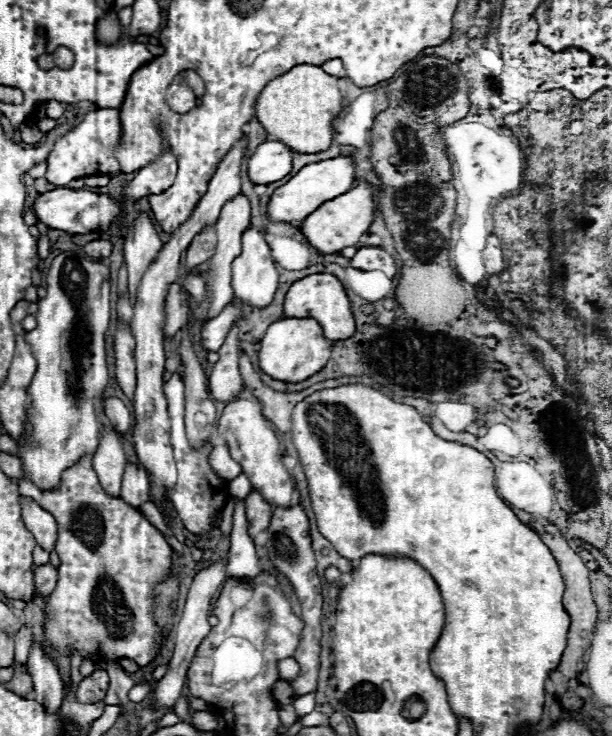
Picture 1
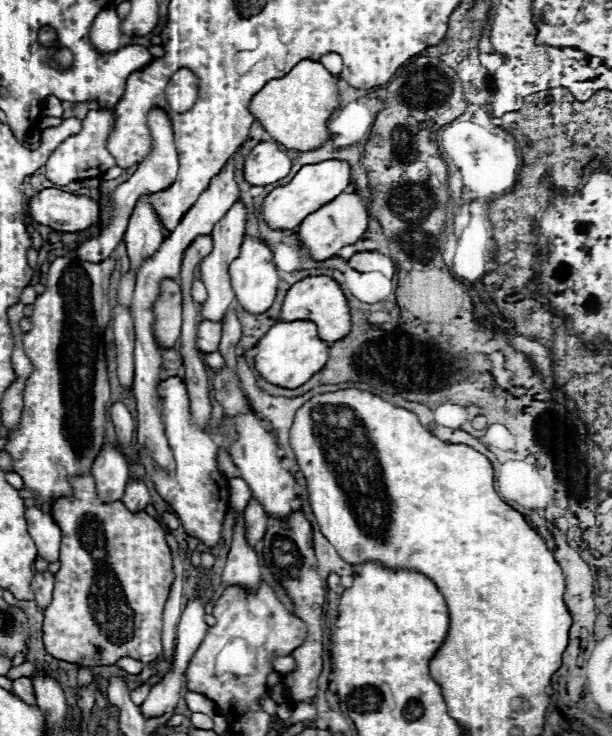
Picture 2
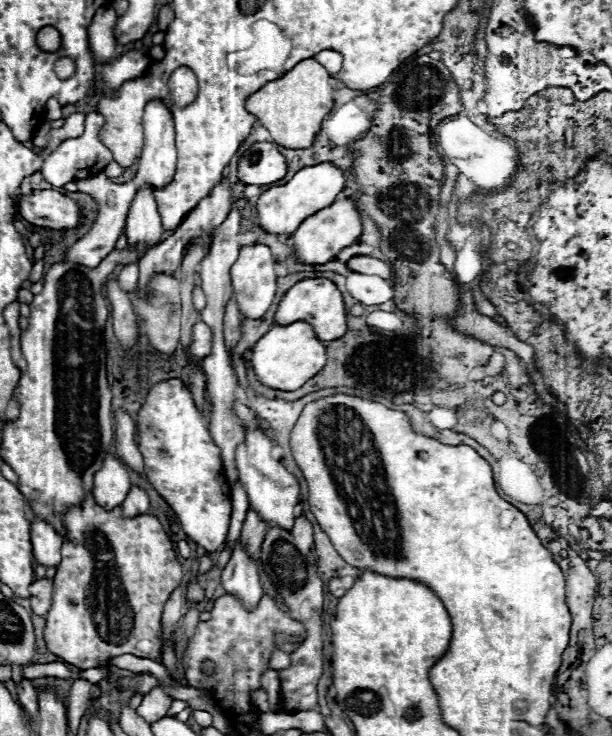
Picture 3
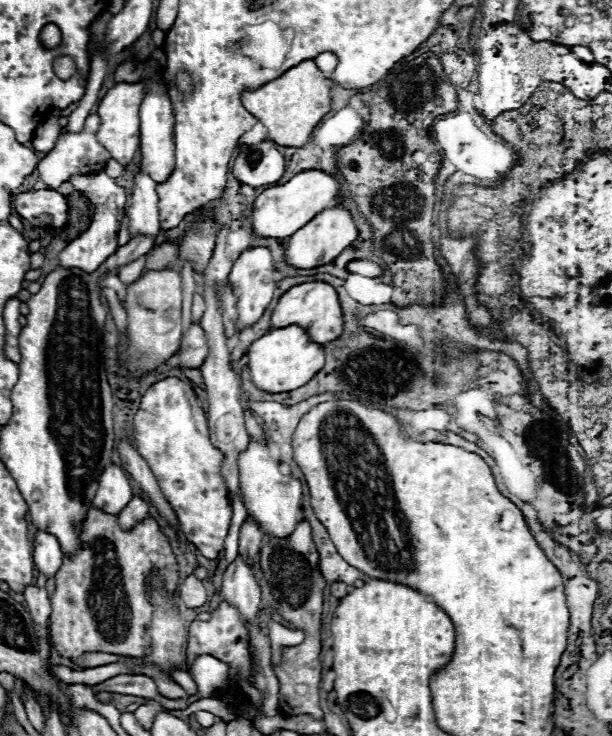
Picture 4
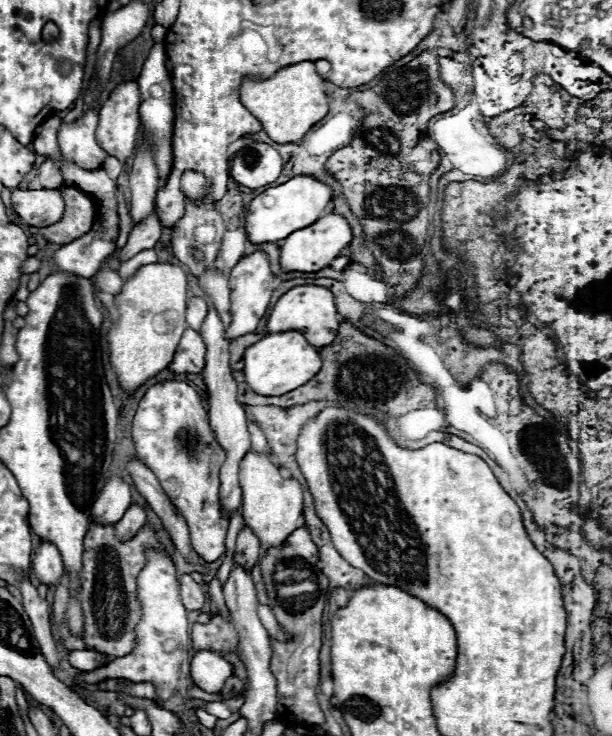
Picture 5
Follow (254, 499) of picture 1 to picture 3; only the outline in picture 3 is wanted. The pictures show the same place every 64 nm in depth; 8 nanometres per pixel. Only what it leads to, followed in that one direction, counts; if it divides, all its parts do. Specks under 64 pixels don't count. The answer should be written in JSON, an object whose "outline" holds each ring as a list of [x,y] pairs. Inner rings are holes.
{"outline":[[[250,510],[246,514],[246,520],[244,520],[244,526],[242,526],[242,536],[240,536],[240,542],[244,542],[246,554],[256,556],[256,552],[260,550],[260,546],[264,542],[266,532],[268,532],[268,524],[262,522],[260,516],[254,510]]]}

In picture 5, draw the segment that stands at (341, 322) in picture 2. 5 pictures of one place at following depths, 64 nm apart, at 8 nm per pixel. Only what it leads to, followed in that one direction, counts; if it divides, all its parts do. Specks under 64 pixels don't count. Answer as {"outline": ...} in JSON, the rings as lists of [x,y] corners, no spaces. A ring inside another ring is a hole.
{"outline":[[[296,286],[288,290],[284,296],[280,296],[280,300],[274,304],[268,316],[270,334],[284,332],[284,330],[300,330],[306,336],[308,344],[316,348],[328,346],[328,342],[336,338],[338,326],[340,326],[340,316],[334,306],[334,296],[328,288],[322,288],[322,286]]]}

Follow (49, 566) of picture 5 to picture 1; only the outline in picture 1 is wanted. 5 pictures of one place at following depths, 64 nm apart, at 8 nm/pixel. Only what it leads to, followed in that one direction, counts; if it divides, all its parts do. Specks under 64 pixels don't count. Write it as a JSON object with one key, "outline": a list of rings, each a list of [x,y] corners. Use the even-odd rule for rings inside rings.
{"outline":[[[20,496],[20,506],[22,506],[22,518],[26,528],[32,532],[36,542],[52,554],[58,542],[58,524],[54,516],[26,496]]]}

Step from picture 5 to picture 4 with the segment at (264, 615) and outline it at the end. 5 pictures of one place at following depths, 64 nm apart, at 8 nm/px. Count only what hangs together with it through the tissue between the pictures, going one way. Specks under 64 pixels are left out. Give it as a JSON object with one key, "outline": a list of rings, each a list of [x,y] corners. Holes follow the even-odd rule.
{"outline":[[[268,620],[268,636],[270,636],[270,644],[272,644],[272,664],[282,662],[282,648],[284,646],[296,646],[304,640],[302,630],[290,630],[274,620]]]}

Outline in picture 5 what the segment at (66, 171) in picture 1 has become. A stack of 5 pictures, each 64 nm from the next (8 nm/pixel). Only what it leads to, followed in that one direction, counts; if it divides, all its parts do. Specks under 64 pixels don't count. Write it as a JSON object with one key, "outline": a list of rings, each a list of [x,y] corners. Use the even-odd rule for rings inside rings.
{"outline":[[[94,102],[88,112],[74,122],[62,122],[58,130],[60,154],[66,162],[74,162],[84,170],[98,170],[108,154],[98,146],[94,132],[98,126],[98,102]],[[46,160],[46,162],[40,166],[38,178],[40,178],[40,182],[42,182],[44,188],[60,188],[60,184],[62,184],[60,170],[58,170],[58,166],[56,166],[52,160]]]}

